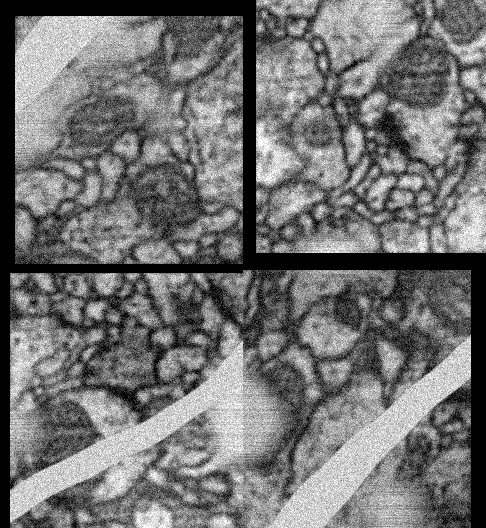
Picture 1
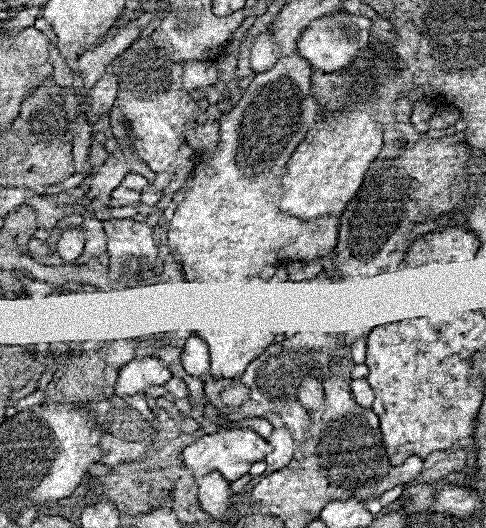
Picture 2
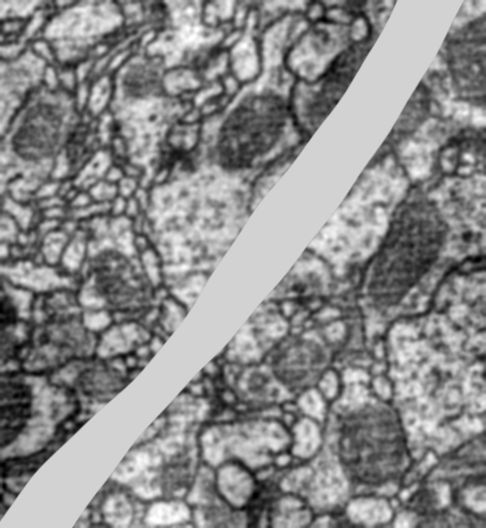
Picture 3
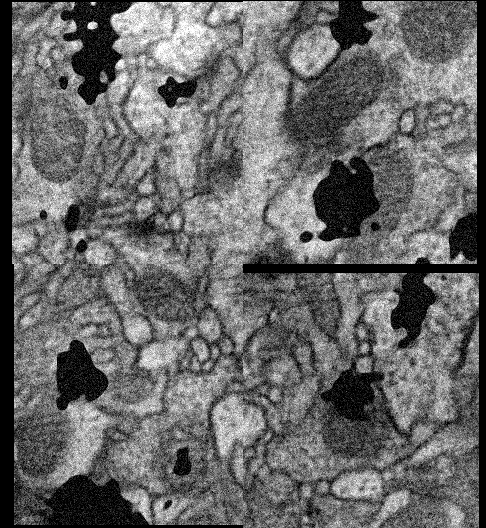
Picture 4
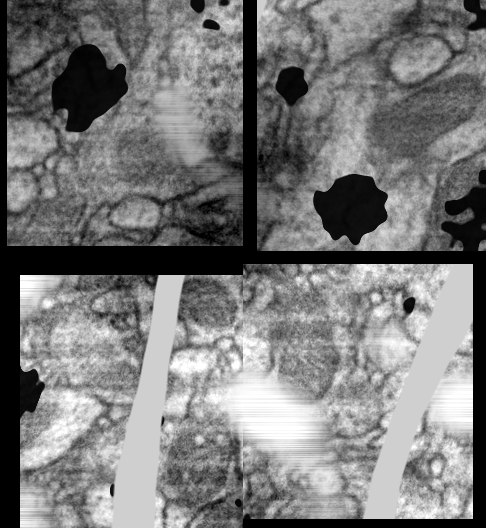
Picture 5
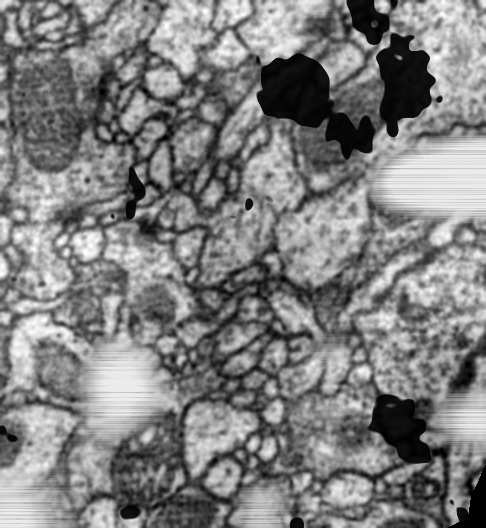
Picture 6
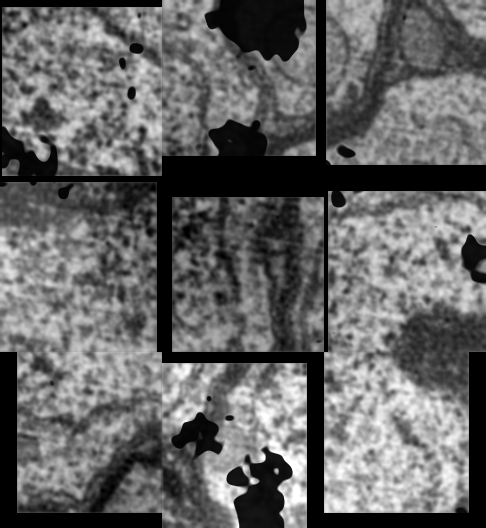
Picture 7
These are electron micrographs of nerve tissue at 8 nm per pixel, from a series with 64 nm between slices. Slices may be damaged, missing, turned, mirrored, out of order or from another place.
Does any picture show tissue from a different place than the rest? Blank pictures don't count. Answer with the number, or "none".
7

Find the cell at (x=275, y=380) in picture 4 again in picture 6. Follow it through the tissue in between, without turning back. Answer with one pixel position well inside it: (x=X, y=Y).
(x=277, y=356)

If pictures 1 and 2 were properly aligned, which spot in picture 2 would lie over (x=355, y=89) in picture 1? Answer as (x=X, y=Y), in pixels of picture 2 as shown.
(x=83, y=79)

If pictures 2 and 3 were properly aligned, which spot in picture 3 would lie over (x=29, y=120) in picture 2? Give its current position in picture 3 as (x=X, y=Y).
(x=17, y=136)

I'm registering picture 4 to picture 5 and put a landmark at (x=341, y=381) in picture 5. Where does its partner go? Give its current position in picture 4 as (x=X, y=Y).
(x=93, y=151)

